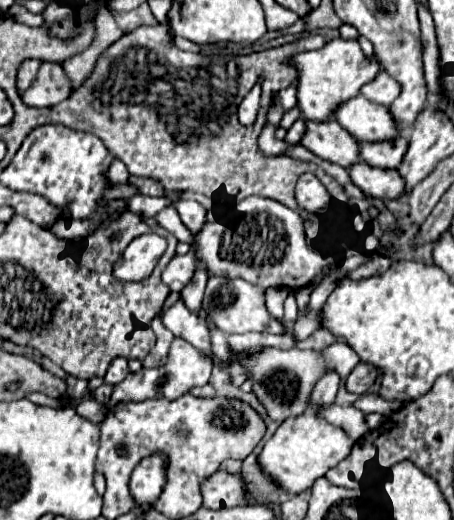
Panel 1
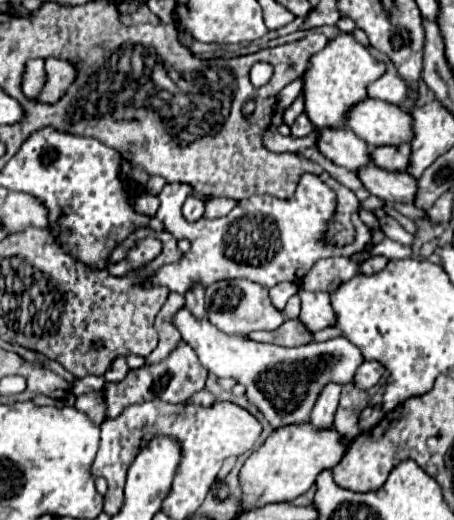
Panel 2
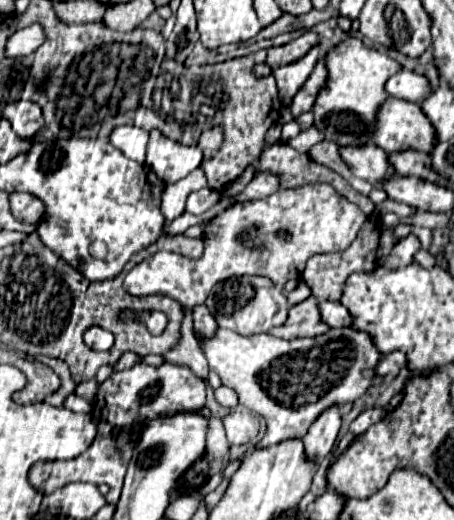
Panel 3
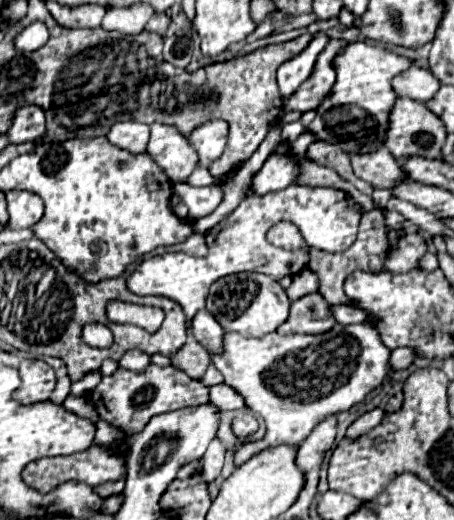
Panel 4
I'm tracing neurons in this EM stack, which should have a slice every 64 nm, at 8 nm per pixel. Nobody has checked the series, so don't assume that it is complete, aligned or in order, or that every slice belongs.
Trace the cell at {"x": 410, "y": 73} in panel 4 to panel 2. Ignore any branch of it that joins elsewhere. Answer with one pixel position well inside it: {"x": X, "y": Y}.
{"x": 392, "y": 89}

